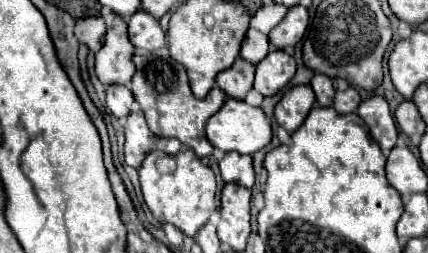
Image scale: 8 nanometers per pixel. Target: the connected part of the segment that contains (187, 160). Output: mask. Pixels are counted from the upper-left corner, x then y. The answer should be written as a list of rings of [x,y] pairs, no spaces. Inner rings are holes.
[[[182,150],[176,154],[176,170],[172,174],[160,174],[156,168],[156,160],[160,158],[160,152],[150,152],[142,166],[138,168],[140,174],[140,186],[144,194],[144,202],[154,214],[154,218],[162,224],[174,224],[180,228],[186,236],[194,236],[212,216],[216,210],[214,194],[216,194],[216,180],[212,168],[200,160],[192,150]]]

